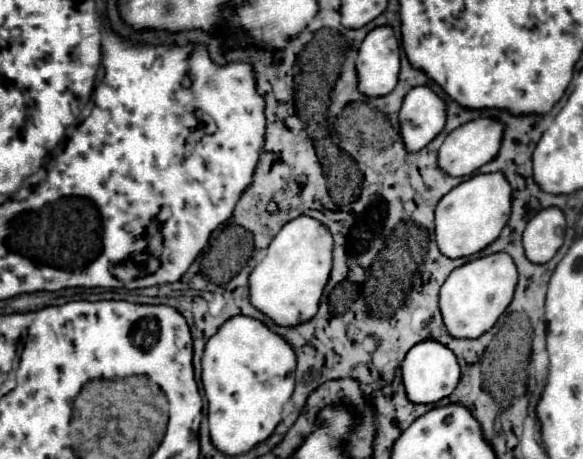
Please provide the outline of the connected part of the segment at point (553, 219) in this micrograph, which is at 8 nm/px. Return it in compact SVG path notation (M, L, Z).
M555 206L539 210L527 222L523 236L523 248L529 260L533 260L535 264L549 262L563 244L563 232L565 232L563 210Z

